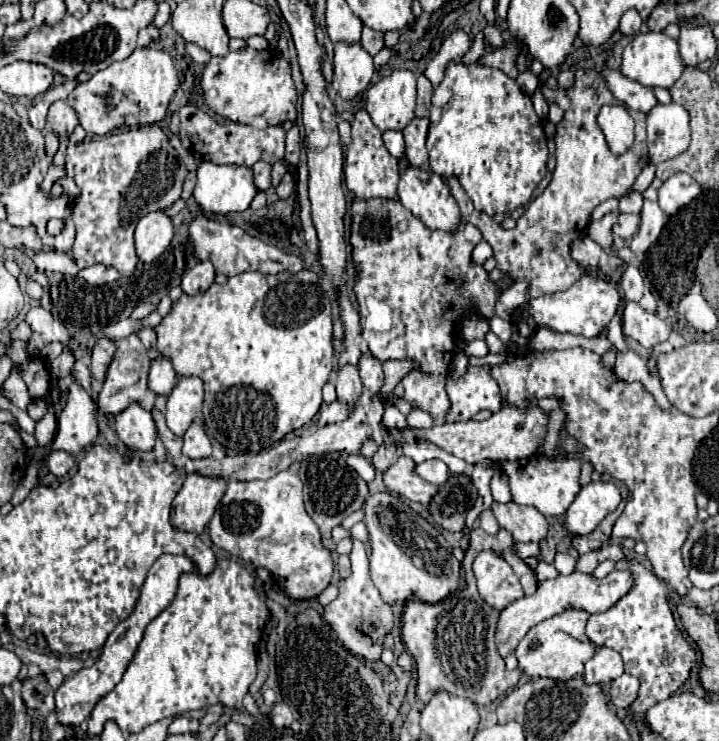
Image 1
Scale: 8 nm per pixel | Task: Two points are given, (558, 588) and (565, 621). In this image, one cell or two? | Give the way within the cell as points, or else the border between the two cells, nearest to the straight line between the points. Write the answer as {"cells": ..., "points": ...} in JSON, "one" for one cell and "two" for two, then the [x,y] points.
{"cells":"two","points":[[515,653],[520,640],[524,638],[532,626],[536,626],[536,624],[563,612],[566,608],[579,608],[589,612],[591,615]]}

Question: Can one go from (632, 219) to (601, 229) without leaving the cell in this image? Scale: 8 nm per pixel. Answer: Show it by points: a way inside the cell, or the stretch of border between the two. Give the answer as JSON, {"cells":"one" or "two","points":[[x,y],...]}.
{"cells":"two","points":[[615,238],[613,235],[612,228],[614,227],[614,224],[617,222],[618,213]]}

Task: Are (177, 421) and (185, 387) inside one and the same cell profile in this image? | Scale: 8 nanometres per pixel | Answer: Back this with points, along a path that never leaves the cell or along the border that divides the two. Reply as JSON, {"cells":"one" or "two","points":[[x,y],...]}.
{"cells":"one","points":[[175,412]]}

